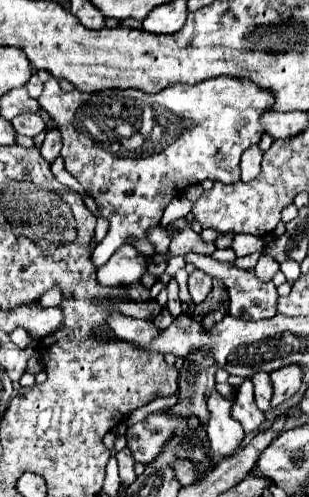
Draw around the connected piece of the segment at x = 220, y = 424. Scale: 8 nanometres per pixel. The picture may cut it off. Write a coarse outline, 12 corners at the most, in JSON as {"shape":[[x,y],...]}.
{"shape":[[208,397],[206,433],[216,459],[230,457],[244,439],[232,401]]}

